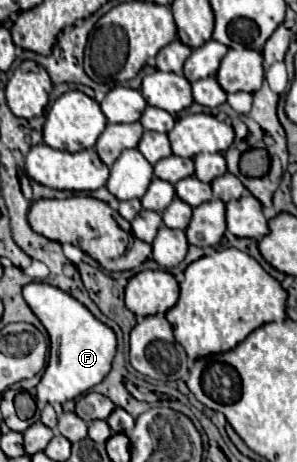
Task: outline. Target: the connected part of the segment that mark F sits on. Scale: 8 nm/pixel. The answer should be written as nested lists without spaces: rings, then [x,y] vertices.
[[[29,282],[23,286],[23,298],[33,314],[41,320],[51,340],[49,362],[37,384],[37,400],[41,404],[63,404],[97,386],[111,370],[111,362],[117,352],[115,332],[97,320],[87,306],[57,286],[45,282]]]

